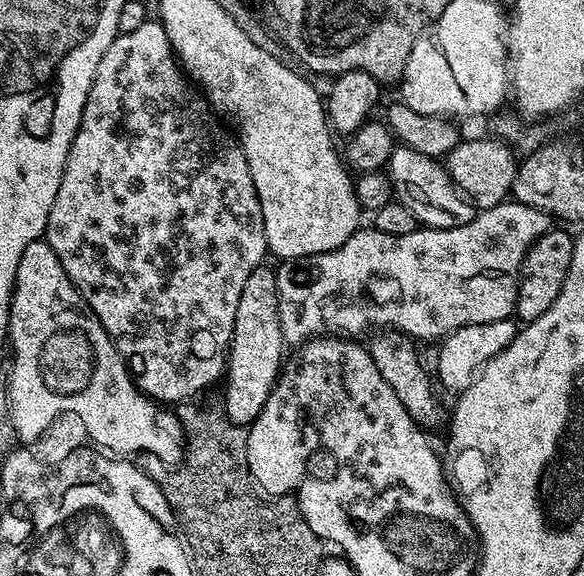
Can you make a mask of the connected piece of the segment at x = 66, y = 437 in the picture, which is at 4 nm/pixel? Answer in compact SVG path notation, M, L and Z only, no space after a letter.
M149 399L149 408L153 408L153 412L157 412L157 416L153 416L153 424L161 424L161 416L169 416L169 420L173 420L173 424L177 424L177 436L181 436L181 455L172 458L171 460L165 460L165 456L161 456L161 452L153 452L153 448L113 448L113 444L101 444L101 440L95 440L94 436L91 435L93 428L89 428L89 424L85 424L81 421L79 417L70 412L61 412L59 416L53 416L53 421L51 422L51 428L49 431L43 434L38 434L37 436L25 436L19 441L19 446L27 450L27 454L34 459L36 463L43 466L55 466L59 461L65 456L65 454L75 454L77 452L77 446L87 446L87 444L95 444L99 446L105 454L109 454L111 458L115 460L133 460L141 450L145 450L147 456L153 456L153 458L159 458L163 462L162 475L168 475L171 472L178 472L184 469L184 465L187 465L188 459L190 459L190 454L193 451L193 443L191 439L191 433L189 429L184 427L184 423L179 420L179 406L180 401L167 402L166 400L155 400Z

